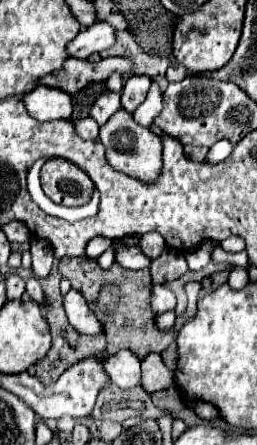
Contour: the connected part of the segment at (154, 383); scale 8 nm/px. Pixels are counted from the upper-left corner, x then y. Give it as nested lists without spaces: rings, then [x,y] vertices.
[[[150,353],[141,362],[142,386],[146,392],[156,392],[170,388],[174,384],[174,372],[163,363],[162,357],[157,353]]]

